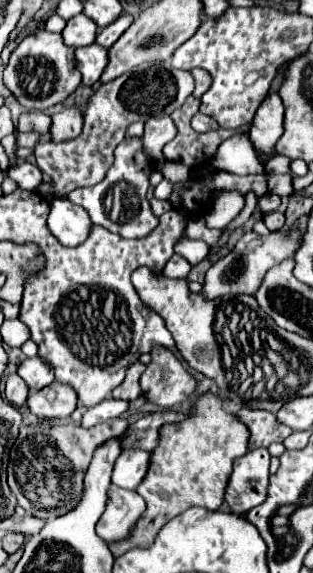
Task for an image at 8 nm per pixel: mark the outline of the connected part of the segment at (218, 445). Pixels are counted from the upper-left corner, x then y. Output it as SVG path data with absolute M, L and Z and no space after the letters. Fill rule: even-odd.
M202 393L188 417L180 423L168 423L160 431L160 443L150 453L150 465L136 493L144 497L146 511L138 519L130 539L110 545L114 557L124 555L136 547L148 547L154 543L158 531L176 515L190 507L218 509L224 501L224 487L232 473L234 459L248 451L248 427L236 419L234 413L224 411L224 399L216 393Z

